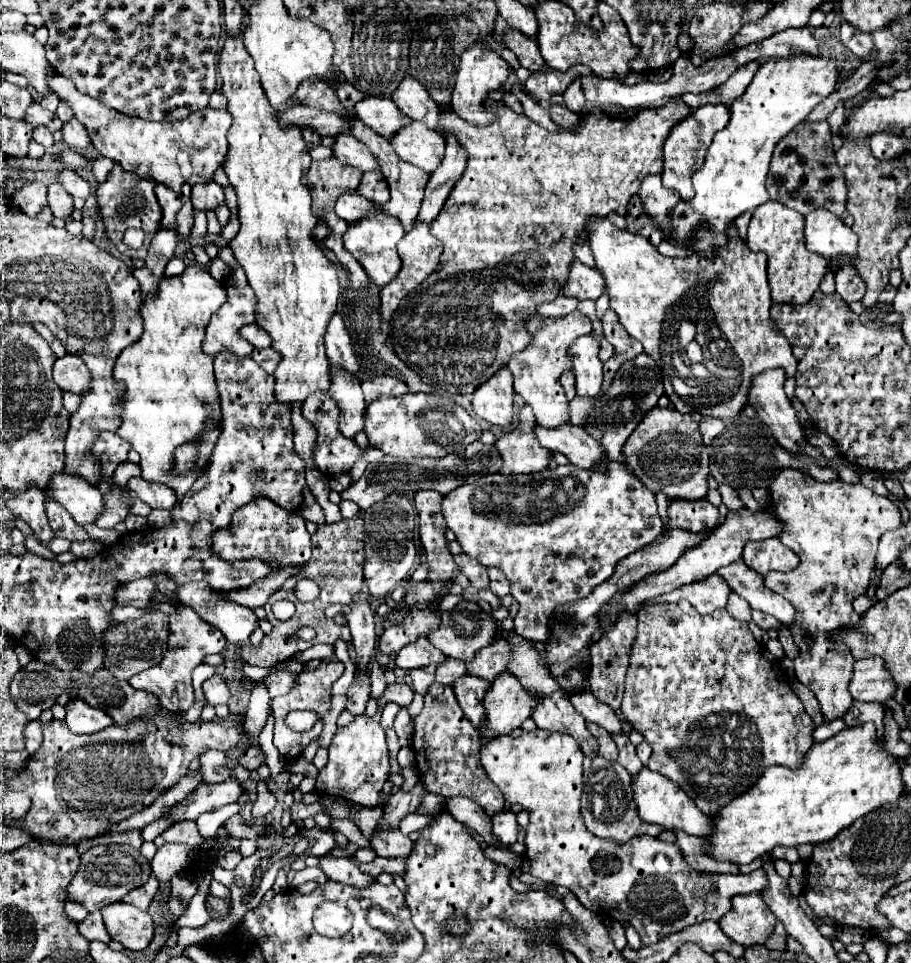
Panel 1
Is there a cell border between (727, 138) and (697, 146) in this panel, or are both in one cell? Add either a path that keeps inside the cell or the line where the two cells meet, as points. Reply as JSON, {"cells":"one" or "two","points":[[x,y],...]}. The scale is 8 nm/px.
{"cells":"two","points":[[682,201],[692,200],[694,196],[694,188],[692,187],[693,174],[703,166],[707,150],[715,134],[727,127],[730,118],[729,109]]}

